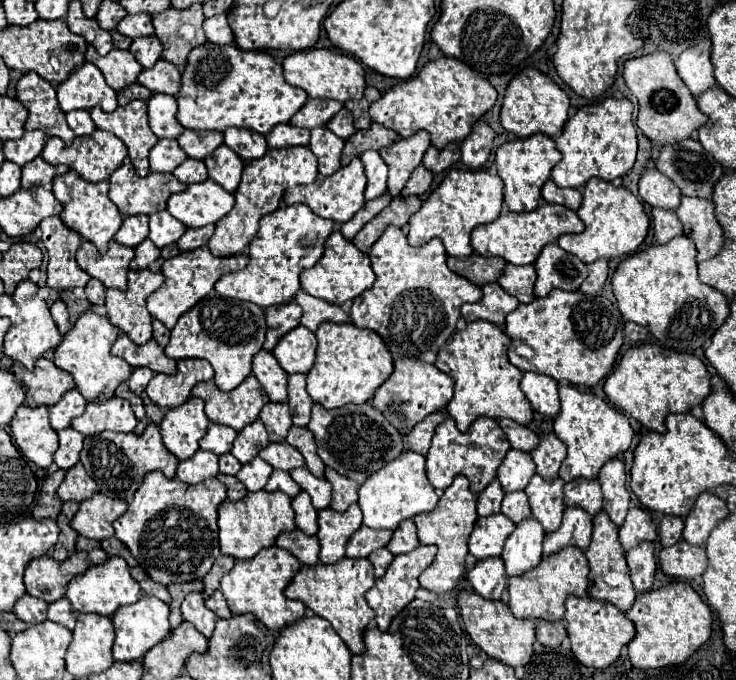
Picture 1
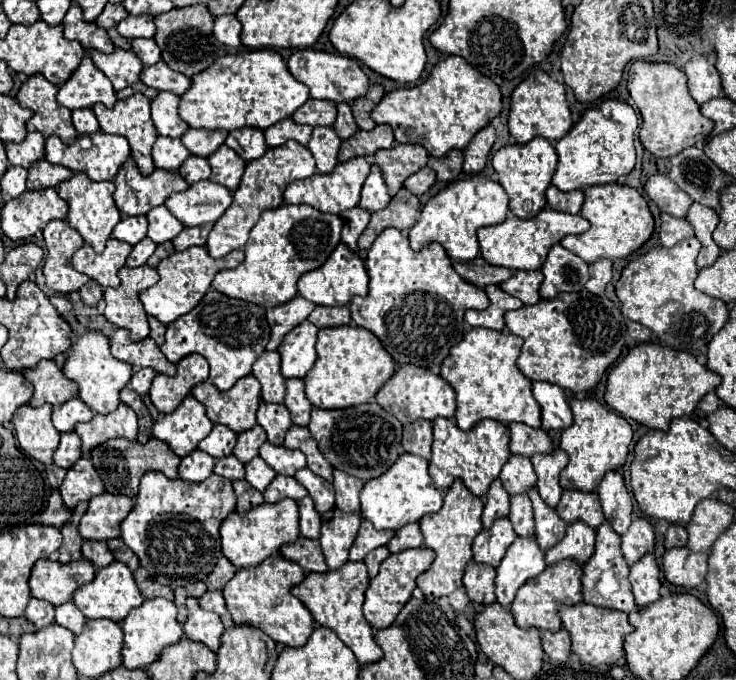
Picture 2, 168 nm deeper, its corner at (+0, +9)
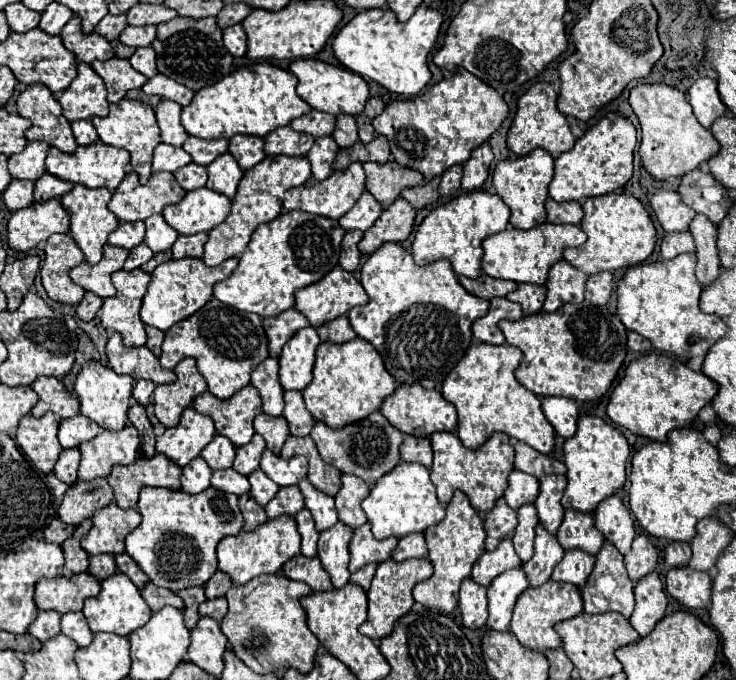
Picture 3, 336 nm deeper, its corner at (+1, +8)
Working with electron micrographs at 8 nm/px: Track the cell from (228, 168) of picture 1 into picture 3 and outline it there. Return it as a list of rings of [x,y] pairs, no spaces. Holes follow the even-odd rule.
[[[224,153],[216,161],[212,161],[206,169],[208,169],[206,187],[210,187],[212,191],[218,191],[222,195],[228,195],[232,199],[236,195],[236,187],[238,187],[240,179],[242,179],[242,169],[234,161],[234,157]]]

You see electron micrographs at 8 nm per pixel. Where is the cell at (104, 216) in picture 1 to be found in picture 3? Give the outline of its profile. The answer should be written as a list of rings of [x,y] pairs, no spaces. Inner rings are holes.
[[[76,185],[70,193],[66,193],[60,201],[62,207],[68,211],[72,227],[70,227],[70,235],[76,241],[76,245],[84,251],[84,257],[90,265],[96,265],[102,259],[102,247],[106,245],[108,235],[118,227],[118,219],[116,215],[108,209],[108,201],[110,201],[112,193],[104,187],[104,189],[88,189],[82,185]]]

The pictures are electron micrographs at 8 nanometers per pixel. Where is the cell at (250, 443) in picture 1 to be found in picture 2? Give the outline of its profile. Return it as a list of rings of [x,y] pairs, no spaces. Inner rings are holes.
[[[259,424],[253,426],[251,430],[243,432],[243,434],[237,434],[237,444],[235,444],[235,448],[233,448],[233,454],[235,454],[243,464],[247,464],[251,458],[257,456],[259,446],[267,440],[265,436],[267,436],[267,434],[263,434],[263,428],[261,428]]]

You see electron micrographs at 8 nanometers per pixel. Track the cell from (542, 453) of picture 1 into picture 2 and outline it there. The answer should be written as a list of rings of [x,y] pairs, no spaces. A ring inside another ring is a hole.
[[[555,448],[551,454],[535,454],[531,458],[537,472],[537,490],[549,506],[557,506],[561,498],[559,472],[567,466],[567,454],[561,448]]]

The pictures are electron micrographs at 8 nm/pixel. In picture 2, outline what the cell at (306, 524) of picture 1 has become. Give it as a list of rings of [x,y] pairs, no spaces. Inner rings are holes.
[[[307,494],[303,500],[299,500],[299,526],[301,534],[307,538],[319,538],[321,518],[319,512],[313,506],[313,498]]]

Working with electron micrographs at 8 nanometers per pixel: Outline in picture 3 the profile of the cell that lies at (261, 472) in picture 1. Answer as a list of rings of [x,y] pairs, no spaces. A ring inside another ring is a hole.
[[[260,469],[254,471],[252,475],[248,475],[248,481],[252,485],[250,495],[256,499],[258,505],[266,505],[270,499],[274,499],[274,495],[278,493],[278,485],[274,485],[272,479],[266,477],[266,473],[262,473]]]

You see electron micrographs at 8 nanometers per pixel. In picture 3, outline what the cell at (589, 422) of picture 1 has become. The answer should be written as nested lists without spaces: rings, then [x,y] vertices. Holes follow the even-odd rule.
[[[594,415],[580,417],[574,439],[570,437],[564,443],[564,465],[568,469],[568,485],[562,497],[564,509],[574,509],[592,515],[600,501],[618,493],[624,487],[628,455],[628,441],[620,429]]]

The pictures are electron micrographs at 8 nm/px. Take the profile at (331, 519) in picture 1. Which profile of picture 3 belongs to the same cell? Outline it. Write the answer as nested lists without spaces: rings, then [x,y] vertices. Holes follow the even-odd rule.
[[[336,523],[334,527],[320,533],[318,539],[318,559],[322,567],[330,573],[334,587],[344,587],[348,583],[348,543],[352,537],[352,529],[344,523]]]

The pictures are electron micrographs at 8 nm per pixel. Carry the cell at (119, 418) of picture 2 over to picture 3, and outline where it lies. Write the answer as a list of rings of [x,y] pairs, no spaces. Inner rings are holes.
[[[126,425],[122,431],[100,431],[100,435],[80,445],[82,463],[78,471],[80,481],[104,477],[114,465],[130,465],[138,459],[140,437],[134,425]]]

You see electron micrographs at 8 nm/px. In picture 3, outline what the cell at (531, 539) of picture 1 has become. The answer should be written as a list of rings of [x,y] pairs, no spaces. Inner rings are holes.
[[[510,569],[494,579],[488,587],[488,621],[486,627],[492,631],[510,631],[512,609],[516,605],[518,595],[528,589],[528,579],[524,569]]]

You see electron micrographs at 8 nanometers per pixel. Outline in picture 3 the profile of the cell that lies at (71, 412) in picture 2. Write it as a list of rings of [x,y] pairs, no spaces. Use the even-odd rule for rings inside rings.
[[[76,415],[76,417],[60,421],[58,439],[64,449],[76,449],[82,443],[94,439],[98,433],[100,433],[100,427],[96,423],[92,423],[90,419],[82,415]]]

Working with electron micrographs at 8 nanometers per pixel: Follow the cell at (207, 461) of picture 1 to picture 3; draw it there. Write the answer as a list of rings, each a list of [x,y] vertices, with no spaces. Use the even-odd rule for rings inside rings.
[[[196,457],[188,463],[188,467],[182,473],[182,491],[190,495],[202,493],[204,489],[210,487],[210,477],[212,471],[210,467],[206,467],[206,461],[202,457]]]

